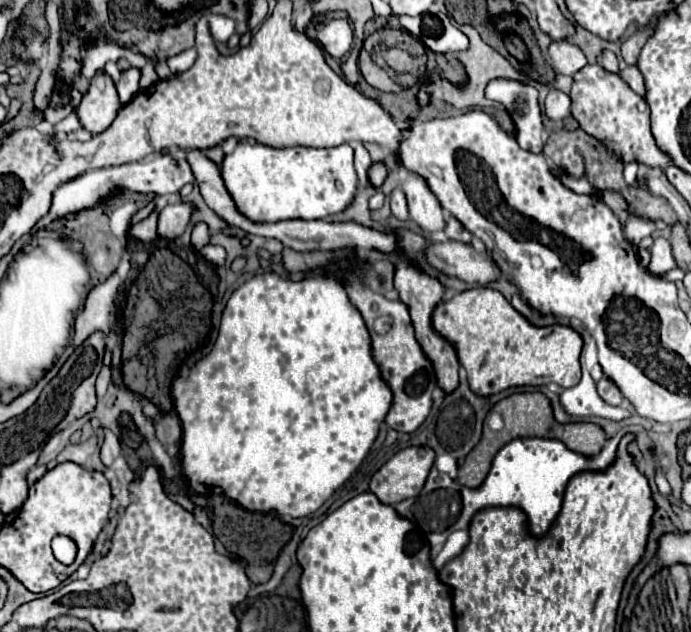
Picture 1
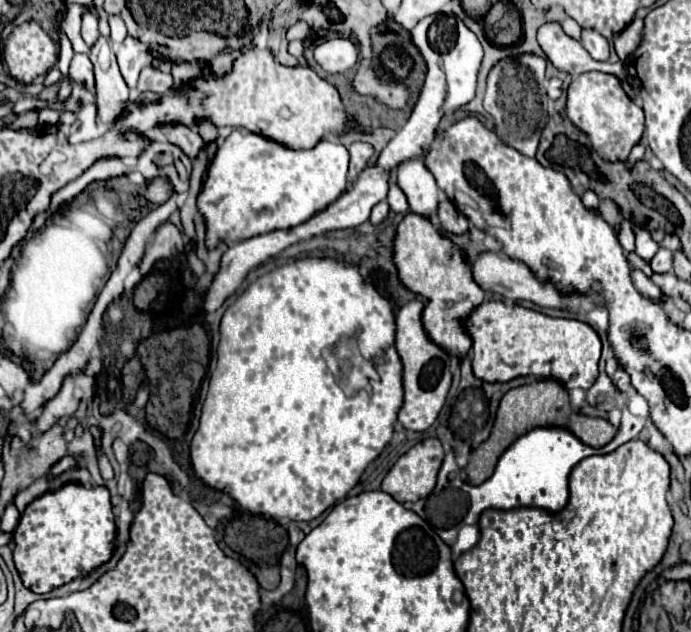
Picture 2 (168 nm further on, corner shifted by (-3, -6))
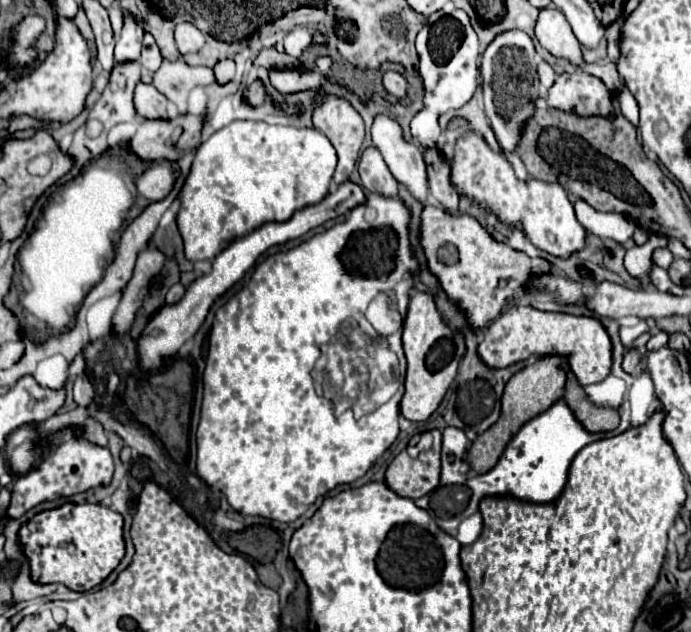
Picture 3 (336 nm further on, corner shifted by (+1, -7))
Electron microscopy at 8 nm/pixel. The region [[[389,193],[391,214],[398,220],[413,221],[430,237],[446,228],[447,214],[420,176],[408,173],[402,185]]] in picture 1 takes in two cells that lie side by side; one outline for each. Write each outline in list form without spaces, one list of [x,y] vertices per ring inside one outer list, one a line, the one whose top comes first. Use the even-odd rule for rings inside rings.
[[[408,173],[400,186],[407,198],[409,219],[430,237],[432,232],[440,234],[446,228],[447,214],[438,199],[420,176]]]
[[[401,187],[390,190],[390,206],[392,209],[392,215],[395,216],[398,220],[406,222],[409,219],[409,210],[407,205],[407,198],[404,195]]]

